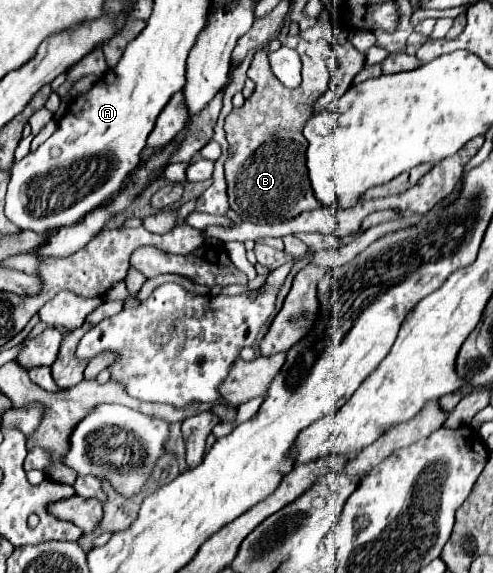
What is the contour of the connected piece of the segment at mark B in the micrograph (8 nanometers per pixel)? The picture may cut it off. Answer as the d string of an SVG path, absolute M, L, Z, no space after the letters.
M262 48L254 54L248 78L256 84L254 94L240 108L234 108L224 124L230 144L230 156L224 164L230 208L238 208L240 216L278 216L280 222L290 218L292 206L298 214L322 208L308 184L304 160L308 140L302 130L314 112L314 102L322 96L322 90L328 90L328 70L322 70L310 56L302 54L302 84L298 88L286 88L274 76L268 50Z

